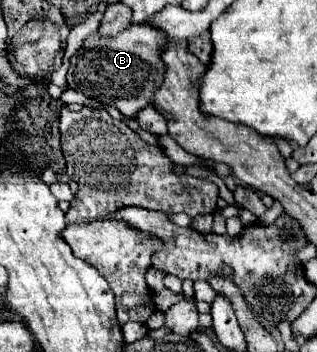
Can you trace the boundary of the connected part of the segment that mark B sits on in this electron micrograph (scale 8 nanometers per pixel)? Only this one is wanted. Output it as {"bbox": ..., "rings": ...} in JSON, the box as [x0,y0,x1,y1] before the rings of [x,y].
{"bbox":[67,24,167,118],"rings":[[[131,24],[119,36],[109,38],[91,34],[81,44],[81,52],[87,52],[87,56],[69,58],[67,84],[85,96],[93,96],[115,106],[123,116],[135,118],[141,108],[149,106],[153,92],[163,82],[165,66],[163,60],[159,60],[159,50],[165,40],[167,36],[149,24]]]}

